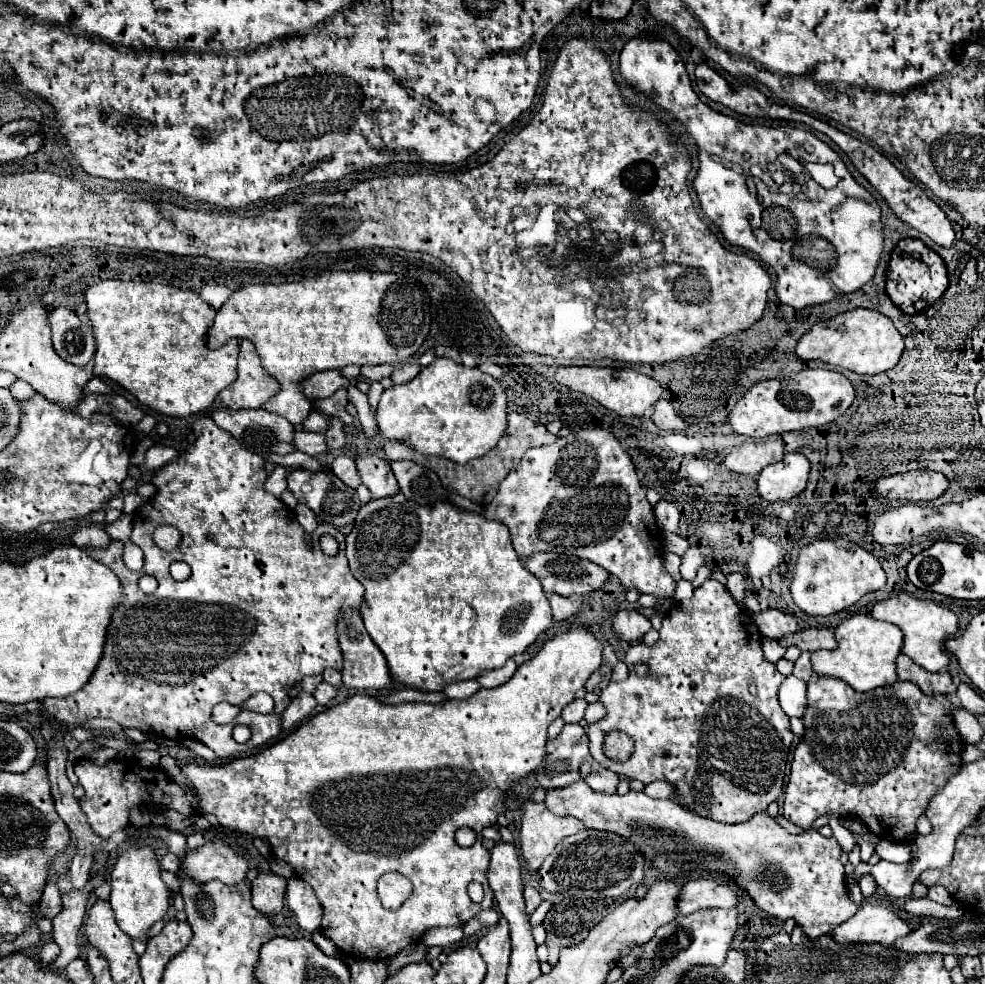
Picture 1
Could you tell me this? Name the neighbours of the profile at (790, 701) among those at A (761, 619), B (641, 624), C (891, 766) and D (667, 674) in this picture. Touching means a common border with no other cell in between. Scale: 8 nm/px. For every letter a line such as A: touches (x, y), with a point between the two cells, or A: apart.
A: apart
B: apart
C: touches (807, 700)
D: touches (778, 700)

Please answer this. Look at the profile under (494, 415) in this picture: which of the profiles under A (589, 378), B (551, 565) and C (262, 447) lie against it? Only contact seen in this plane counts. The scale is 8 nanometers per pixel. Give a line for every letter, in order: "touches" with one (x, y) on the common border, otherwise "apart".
A: apart
B: apart
C: apart

